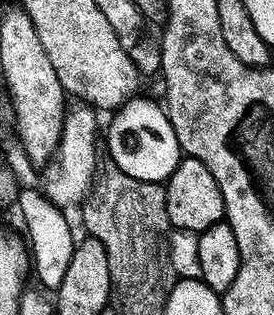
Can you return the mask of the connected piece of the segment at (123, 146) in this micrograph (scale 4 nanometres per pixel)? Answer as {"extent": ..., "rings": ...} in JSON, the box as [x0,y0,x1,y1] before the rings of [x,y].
{"extent":[107,105,181,183],"rings":[[[151,105],[147,113],[119,113],[107,129],[107,145],[111,148],[114,168],[133,175],[141,183],[163,183],[179,166],[181,150],[177,135],[167,119],[164,106]]]}

